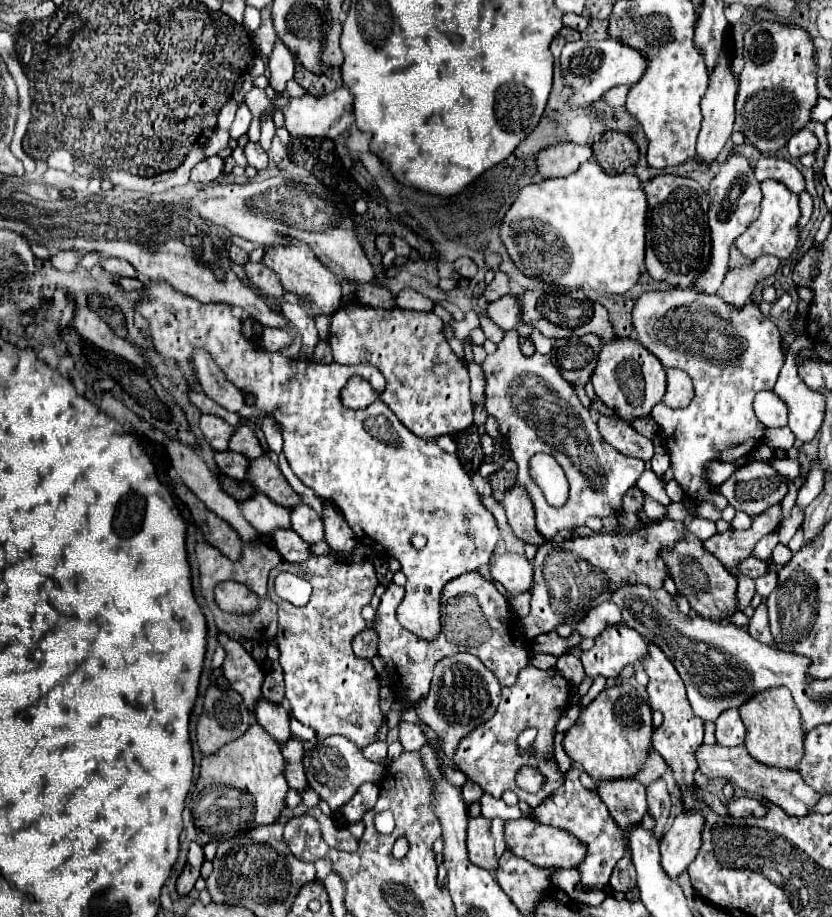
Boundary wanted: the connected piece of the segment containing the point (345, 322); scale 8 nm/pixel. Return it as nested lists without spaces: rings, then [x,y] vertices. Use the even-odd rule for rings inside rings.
[[[349,304],[349,308],[333,314],[329,344],[339,364],[371,364],[379,368],[387,380],[379,398],[419,438],[439,438],[461,432],[473,424],[469,372],[449,348],[443,326],[441,318],[433,312],[381,310]]]

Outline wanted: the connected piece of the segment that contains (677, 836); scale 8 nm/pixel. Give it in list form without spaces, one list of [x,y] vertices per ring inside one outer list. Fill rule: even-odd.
[[[681,812],[661,840],[661,864],[671,878],[677,878],[697,856],[705,818],[701,812]]]

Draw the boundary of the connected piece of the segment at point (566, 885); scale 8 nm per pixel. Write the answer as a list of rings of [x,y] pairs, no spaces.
[[[571,868],[571,870],[559,870],[557,876],[553,876],[553,878],[555,878],[557,886],[561,886],[565,892],[573,894],[573,890],[575,890],[575,868]]]

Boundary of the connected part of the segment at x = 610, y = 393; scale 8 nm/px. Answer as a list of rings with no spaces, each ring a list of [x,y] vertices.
[[[615,338],[603,346],[591,382],[605,406],[625,422],[649,416],[651,408],[661,402],[667,386],[663,364],[645,346],[639,346],[639,342],[631,338]]]

